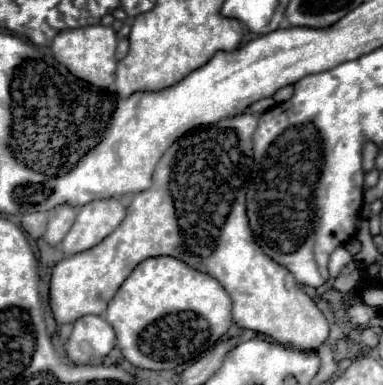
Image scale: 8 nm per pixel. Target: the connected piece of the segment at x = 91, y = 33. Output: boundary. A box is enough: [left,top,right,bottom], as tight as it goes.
[51,26,117,88]

